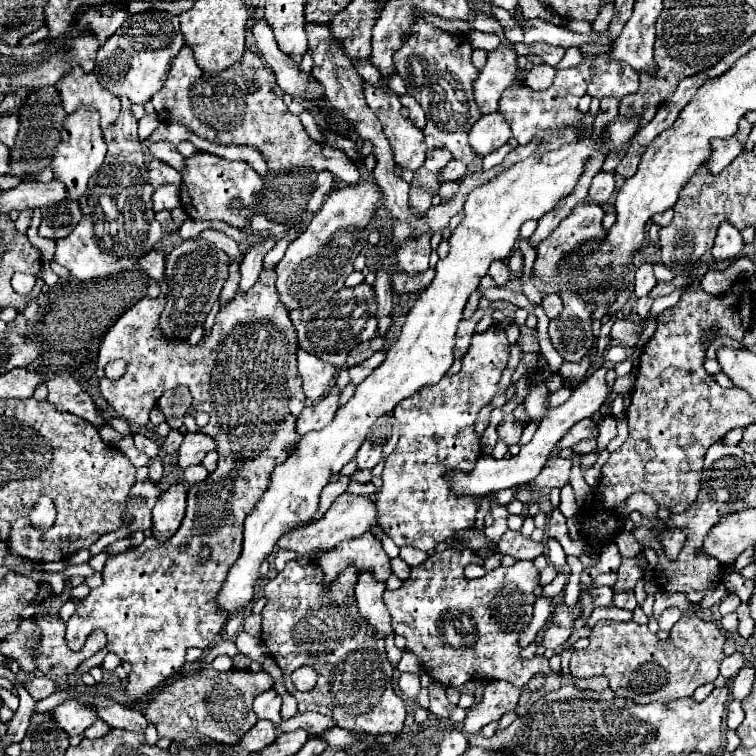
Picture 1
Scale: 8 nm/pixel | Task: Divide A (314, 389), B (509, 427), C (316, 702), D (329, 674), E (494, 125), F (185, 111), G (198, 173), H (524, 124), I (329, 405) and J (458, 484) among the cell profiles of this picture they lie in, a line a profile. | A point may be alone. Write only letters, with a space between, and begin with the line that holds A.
A
B
C D
E
F
G
H
I
J

